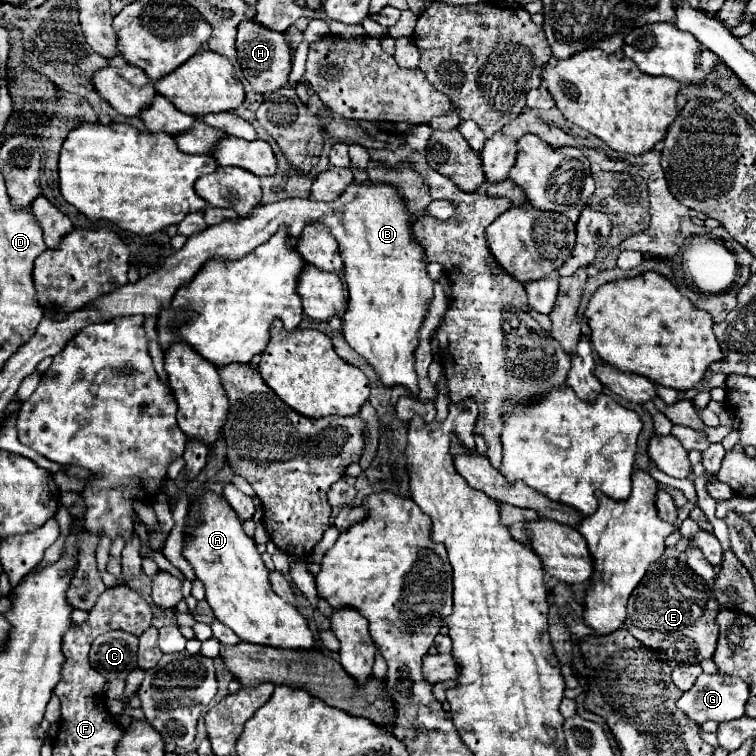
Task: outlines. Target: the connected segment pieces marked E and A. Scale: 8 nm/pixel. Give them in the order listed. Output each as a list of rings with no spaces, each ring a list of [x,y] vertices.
[[[684,560],[672,570],[664,564],[652,564],[628,600],[628,620],[624,626],[640,644],[654,650],[660,660],[690,666],[712,658],[718,640],[718,610],[720,604],[716,604],[712,586],[702,576],[696,576]]]
[[[206,492],[196,504],[192,504],[188,516],[196,516],[202,524],[194,528],[184,544],[184,556],[206,588],[206,602],[214,616],[244,642],[286,650],[312,650],[314,638],[304,616],[272,592],[268,568],[264,566],[254,540],[244,534],[230,504],[214,492]]]

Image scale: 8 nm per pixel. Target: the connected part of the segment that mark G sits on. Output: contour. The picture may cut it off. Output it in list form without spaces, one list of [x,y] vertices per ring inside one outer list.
[[[700,674],[694,682],[694,686],[684,692],[678,698],[678,708],[684,710],[688,718],[692,718],[696,724],[704,724],[708,720],[714,722],[730,722],[738,720],[744,716],[744,704],[748,702],[748,684],[740,678],[730,678],[730,676],[720,676],[720,674]]]

